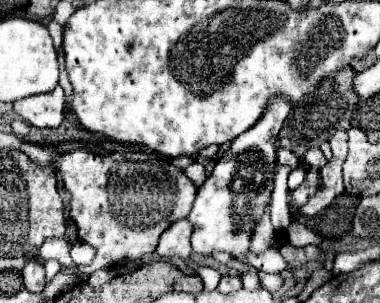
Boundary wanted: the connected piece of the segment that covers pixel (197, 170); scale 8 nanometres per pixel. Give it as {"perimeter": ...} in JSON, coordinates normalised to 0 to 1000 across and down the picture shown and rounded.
{"perimeter":[[[505,535],[484,568],[489,568],[489,581],[495,581],[516,614],[526,614],[526,607],[537,601],[537,548],[532,548],[526,535]]]}

